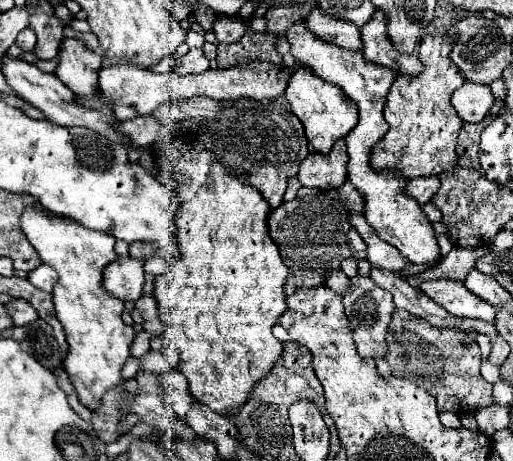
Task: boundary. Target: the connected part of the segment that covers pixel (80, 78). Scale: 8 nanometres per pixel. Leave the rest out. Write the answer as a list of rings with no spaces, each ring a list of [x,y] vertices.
[[[64,37],[58,51],[54,75],[74,93],[92,97],[96,93],[96,69],[102,67],[100,55],[86,47],[82,39]]]

